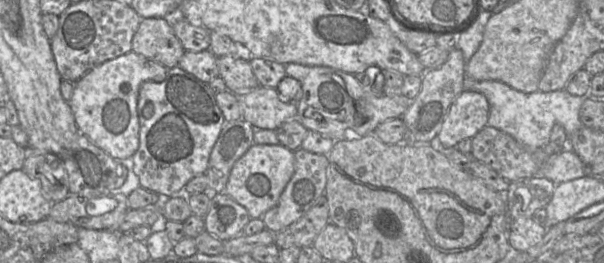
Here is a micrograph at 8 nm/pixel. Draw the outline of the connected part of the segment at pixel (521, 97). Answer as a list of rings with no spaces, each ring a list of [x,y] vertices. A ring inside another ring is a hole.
[[[465,76],[464,90],[482,93],[487,98],[490,105],[487,126],[509,134],[528,149],[538,149],[549,143],[555,124],[560,124],[565,129],[568,145],[569,138],[583,126],[580,120],[580,109],[585,97],[572,95],[565,89],[524,93],[499,81],[476,81]]]

